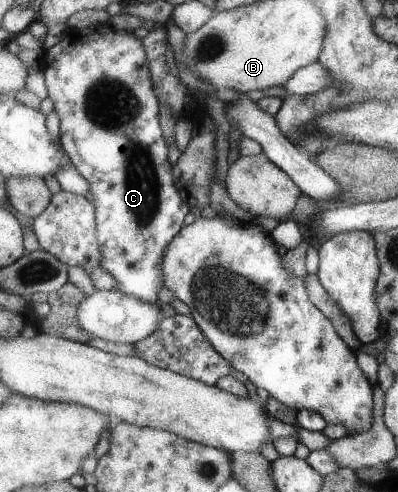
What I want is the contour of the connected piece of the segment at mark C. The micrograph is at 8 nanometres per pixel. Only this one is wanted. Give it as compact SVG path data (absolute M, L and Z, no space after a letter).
M105 22L96 27L84 27L82 29L67 27L63 30L60 40L55 45L47 49L44 48L44 50L46 59L44 81L48 88L48 96L55 102L55 111L61 118L61 144L68 154L70 162L91 184L91 193L94 196L97 212L97 237L103 254L101 266L116 277L119 284L118 290L136 295L146 302L161 304L158 301L158 294L160 294L162 286L165 286L162 272L163 254L166 252L168 244L185 227L184 220L190 214L191 205L187 202L186 197L181 194L179 187L176 186L173 165L168 160L168 141L161 122L161 108L155 82L152 78L151 62L147 55L147 48L144 46L143 40L136 38L134 33L117 31Z

